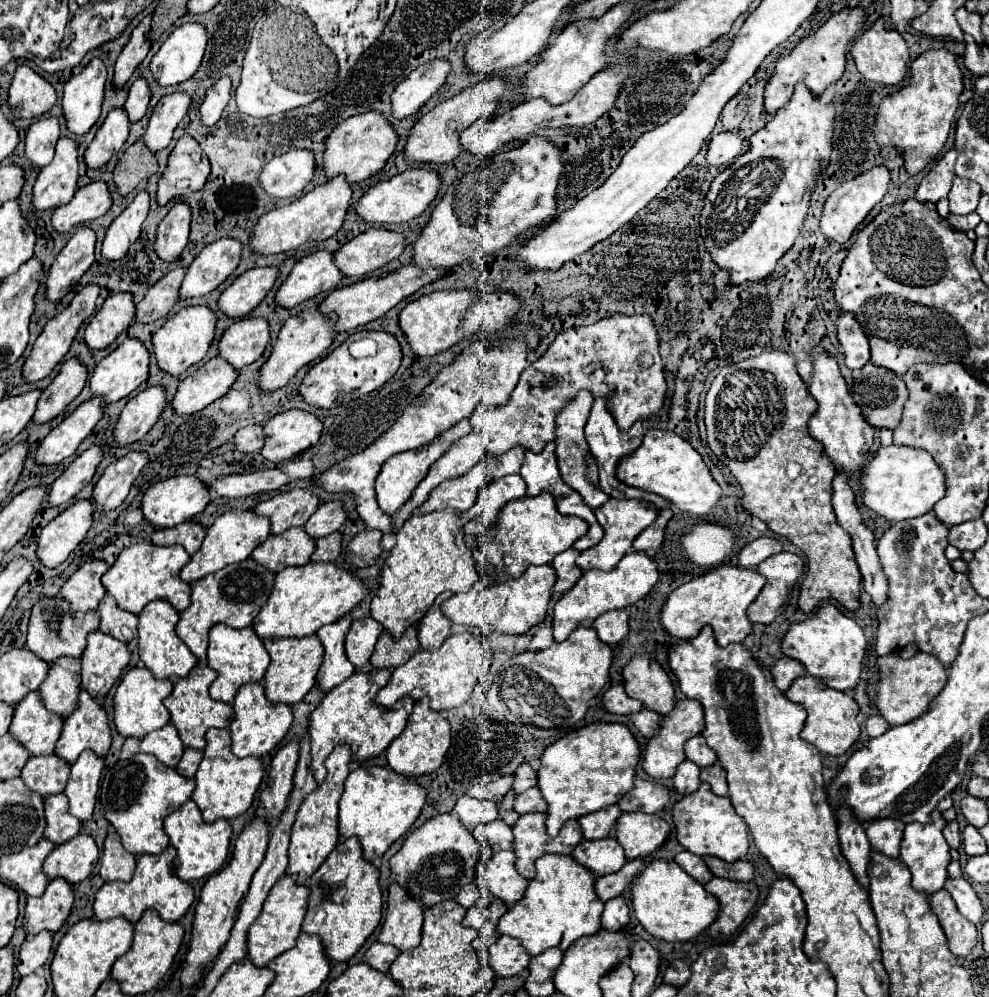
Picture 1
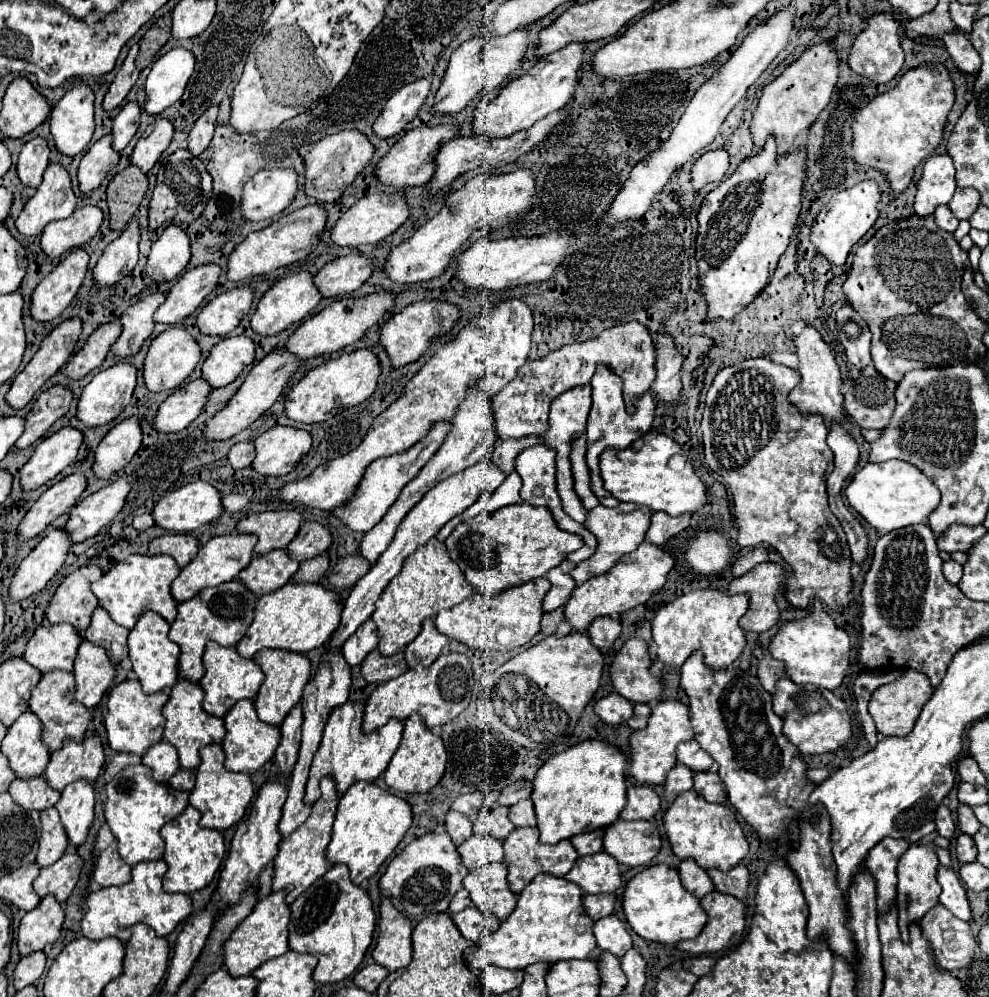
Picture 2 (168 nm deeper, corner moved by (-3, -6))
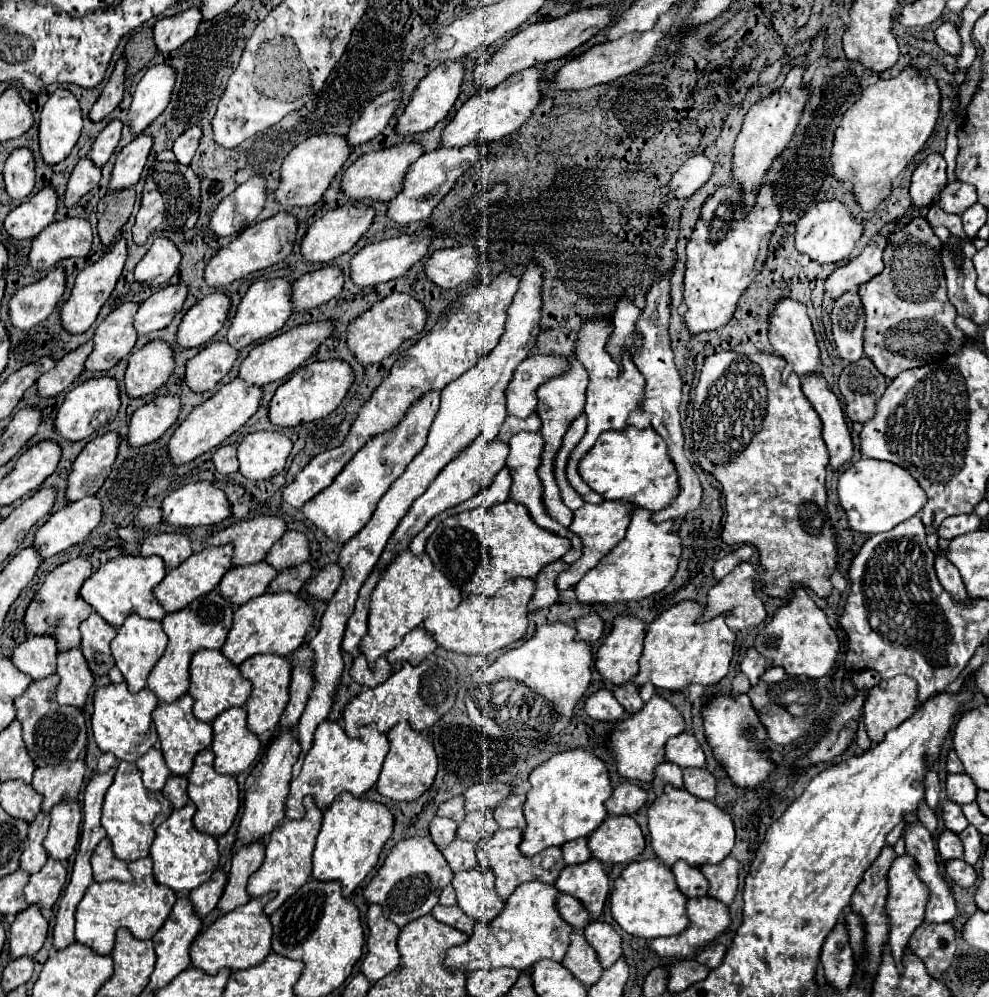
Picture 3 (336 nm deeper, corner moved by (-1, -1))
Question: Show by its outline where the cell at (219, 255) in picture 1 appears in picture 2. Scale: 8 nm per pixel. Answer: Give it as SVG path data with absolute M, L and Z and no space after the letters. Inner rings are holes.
M204 263L196 269L186 271L180 281L170 289L168 299L156 311L154 321L168 325L182 323L216 289L220 275L222 269L216 263Z

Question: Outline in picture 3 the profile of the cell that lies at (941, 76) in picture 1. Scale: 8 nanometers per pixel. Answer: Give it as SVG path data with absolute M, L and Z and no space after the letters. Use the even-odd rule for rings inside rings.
M914 66L904 68L896 78L868 86L860 100L846 110L834 134L832 176L852 184L852 194L862 210L874 210L890 194L892 182L930 138L938 110L940 90L936 80L928 72L918 74Z

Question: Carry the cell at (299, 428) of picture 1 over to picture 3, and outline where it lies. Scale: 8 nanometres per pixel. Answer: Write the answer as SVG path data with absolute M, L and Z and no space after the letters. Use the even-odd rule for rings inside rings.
M252 432L236 448L238 472L248 480L268 480L284 470L292 442L280 432Z

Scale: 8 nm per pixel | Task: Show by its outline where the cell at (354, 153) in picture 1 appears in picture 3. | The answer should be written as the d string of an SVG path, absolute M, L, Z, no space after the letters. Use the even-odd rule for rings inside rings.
M318 134L304 142L300 142L282 162L280 168L280 184L274 190L276 200L282 206L312 206L316 204L326 188L330 186L332 178L340 172L344 166L348 154L352 148L346 144L344 136L332 136L332 134Z

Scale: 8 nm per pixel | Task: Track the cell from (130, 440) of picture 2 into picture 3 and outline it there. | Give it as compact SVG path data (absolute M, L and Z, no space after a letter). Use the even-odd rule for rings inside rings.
M106 432L84 446L68 472L68 484L64 492L64 500L68 504L84 496L94 496L98 492L110 474L110 466L116 460L118 440L118 434Z

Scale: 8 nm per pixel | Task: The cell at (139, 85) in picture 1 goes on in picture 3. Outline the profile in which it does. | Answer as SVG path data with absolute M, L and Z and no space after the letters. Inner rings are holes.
M112 120L96 138L94 146L92 146L92 152L88 152L88 158L94 162L94 166L102 168L108 158L112 156L114 148L118 146L118 140L120 140L120 134L122 134L122 122L120 120Z

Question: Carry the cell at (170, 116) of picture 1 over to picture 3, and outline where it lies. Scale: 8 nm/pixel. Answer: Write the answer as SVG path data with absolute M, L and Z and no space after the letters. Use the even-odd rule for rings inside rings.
M142 134L120 150L108 182L108 192L132 188L140 180L150 148L152 148L152 138L148 134Z

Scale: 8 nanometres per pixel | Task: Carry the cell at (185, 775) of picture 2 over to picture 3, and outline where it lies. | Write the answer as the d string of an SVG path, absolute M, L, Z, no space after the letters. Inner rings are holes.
M170 776L162 794L172 802L174 808L182 808L184 804L190 802L190 798L186 794L186 786L188 786L186 776Z

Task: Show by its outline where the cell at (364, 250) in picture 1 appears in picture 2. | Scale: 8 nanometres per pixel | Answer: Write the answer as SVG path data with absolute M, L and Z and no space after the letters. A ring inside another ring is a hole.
M344 255L324 265L314 281L324 297L344 297L368 281L374 271L370 255Z

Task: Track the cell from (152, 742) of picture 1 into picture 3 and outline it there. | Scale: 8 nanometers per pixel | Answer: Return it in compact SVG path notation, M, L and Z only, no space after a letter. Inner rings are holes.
M150 748L144 756L138 758L136 762L138 770L142 772L142 780L144 780L144 786L146 790L150 792L158 792L164 788L168 776L170 776L170 770L164 762L164 756L160 754L160 748Z

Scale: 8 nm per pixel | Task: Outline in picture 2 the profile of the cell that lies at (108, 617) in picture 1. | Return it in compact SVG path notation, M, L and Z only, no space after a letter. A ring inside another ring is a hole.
M98 607L92 615L90 627L84 631L84 639L104 647L110 659L114 663L120 663L124 657L128 657L128 647L126 647L128 633L130 631L126 627L118 627L118 623L110 619L106 609Z

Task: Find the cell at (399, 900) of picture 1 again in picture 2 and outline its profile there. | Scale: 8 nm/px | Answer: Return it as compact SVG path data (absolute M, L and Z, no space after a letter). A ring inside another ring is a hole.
M384 899L380 905L380 937L372 951L376 963L390 971L406 967L412 959L412 929L412 921Z

